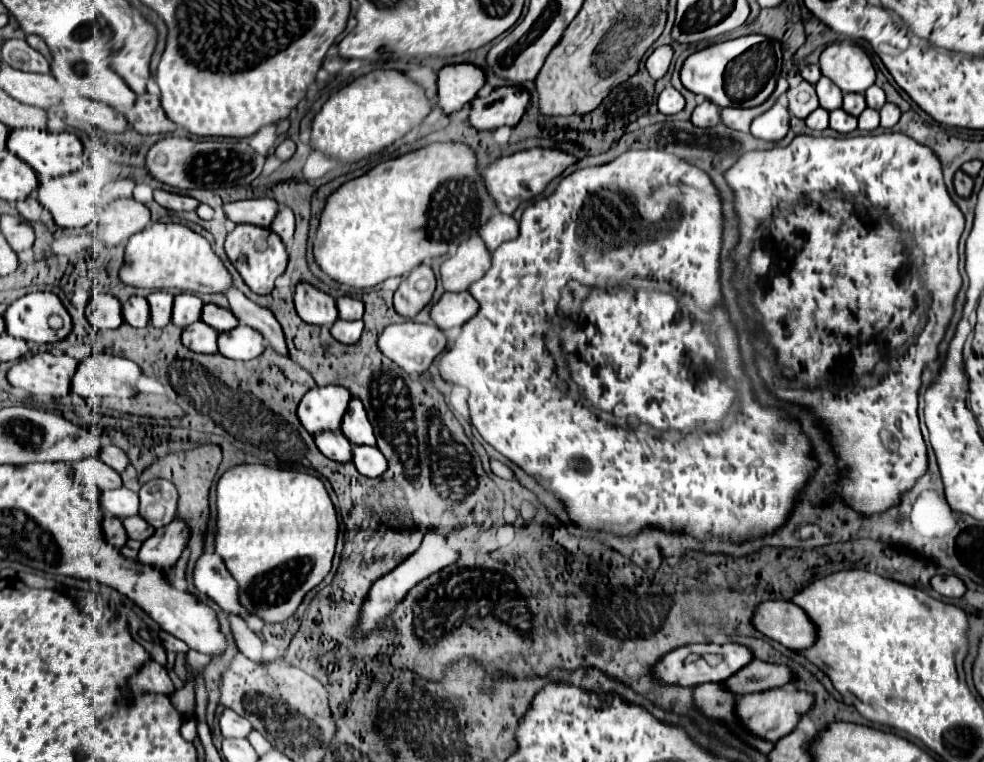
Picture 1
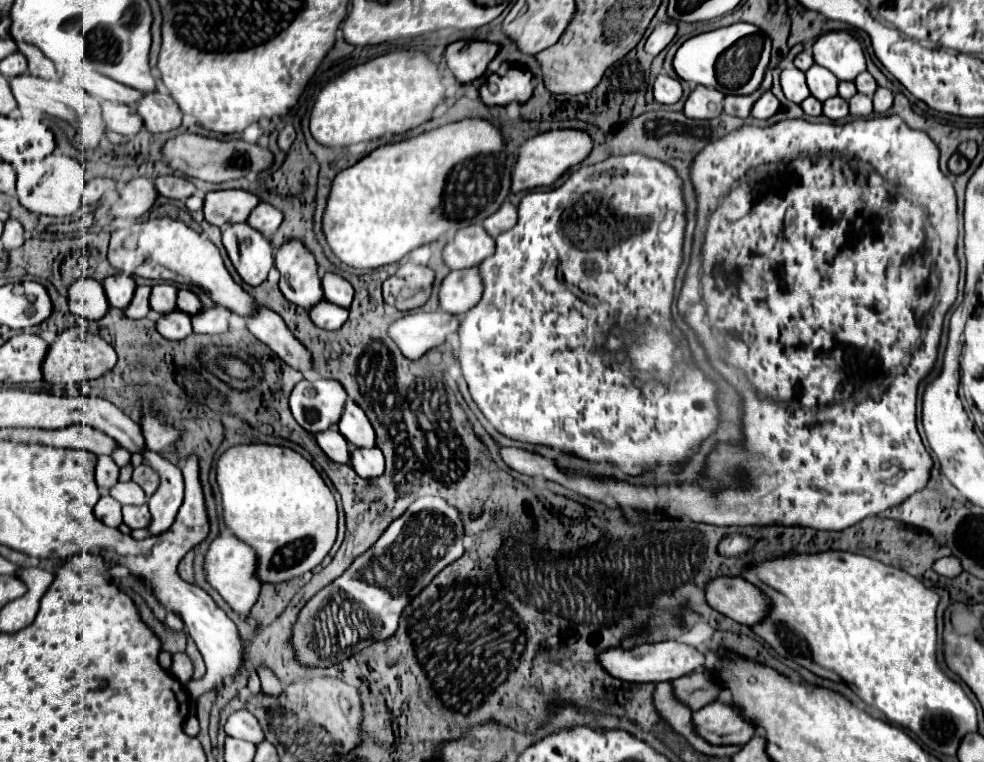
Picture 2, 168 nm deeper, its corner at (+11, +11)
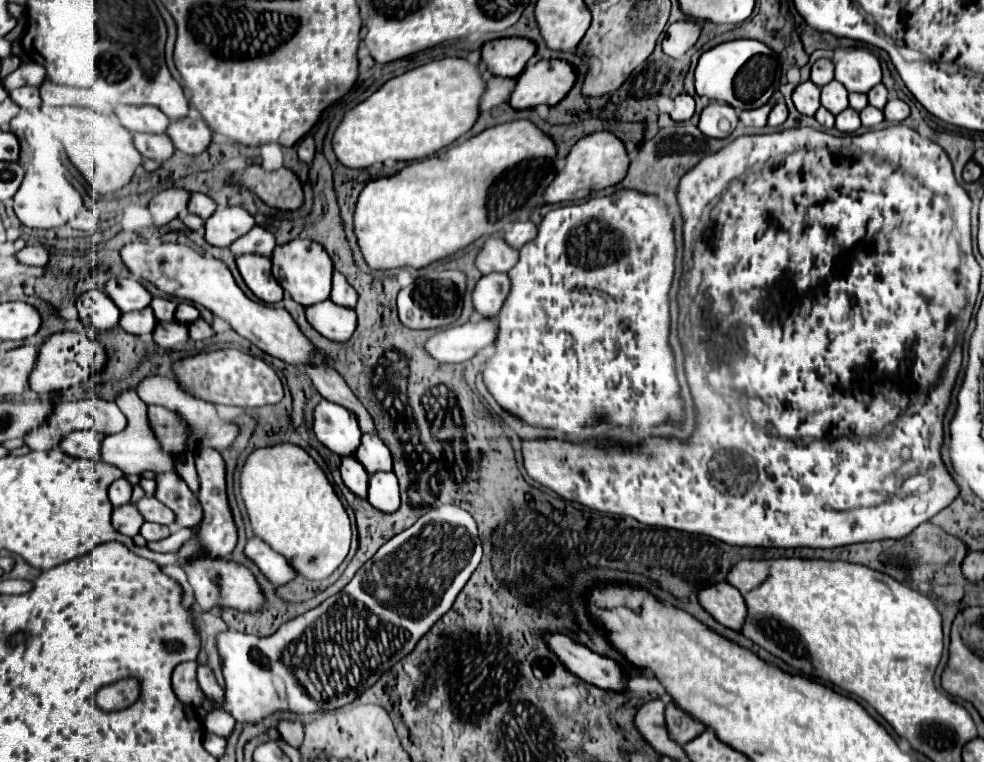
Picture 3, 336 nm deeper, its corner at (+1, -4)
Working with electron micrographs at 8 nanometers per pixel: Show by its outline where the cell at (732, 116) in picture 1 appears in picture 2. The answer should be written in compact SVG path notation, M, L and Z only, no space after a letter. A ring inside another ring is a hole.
M756 91L756 93L752 93L752 95L728 95L728 97L724 99L724 113L746 119L746 117L750 115L752 105L756 103L756 99L758 99L762 93L764 93L764 91Z

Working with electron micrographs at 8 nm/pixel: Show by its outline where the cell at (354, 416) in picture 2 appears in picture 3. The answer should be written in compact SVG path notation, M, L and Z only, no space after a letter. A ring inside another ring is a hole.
M364 434L362 442L356 450L356 458L364 464L368 474L374 472L390 472L392 470L392 456L386 444L376 434Z

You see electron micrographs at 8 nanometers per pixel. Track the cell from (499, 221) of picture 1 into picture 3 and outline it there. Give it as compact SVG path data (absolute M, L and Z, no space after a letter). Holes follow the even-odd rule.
M526 220L526 222L514 222L514 224L510 224L506 230L504 230L504 240L512 246L512 248L522 248L522 244L526 244L526 242L530 242L534 236L536 236L536 226L530 222L530 220Z

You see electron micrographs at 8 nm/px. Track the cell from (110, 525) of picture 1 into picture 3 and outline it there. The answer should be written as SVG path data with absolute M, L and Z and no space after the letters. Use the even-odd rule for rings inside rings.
M124 504L120 508L114 508L114 512L112 512L112 526L124 536L134 538L142 524L144 524L144 520L142 520L140 512L134 508L134 504Z

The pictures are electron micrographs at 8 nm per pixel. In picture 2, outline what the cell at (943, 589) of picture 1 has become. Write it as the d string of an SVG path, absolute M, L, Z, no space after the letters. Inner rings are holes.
M950 555L950 557L938 559L934 563L934 571L940 573L940 575L944 575L944 577L956 577L956 575L962 573L962 565L960 565L960 559L956 559L956 557Z

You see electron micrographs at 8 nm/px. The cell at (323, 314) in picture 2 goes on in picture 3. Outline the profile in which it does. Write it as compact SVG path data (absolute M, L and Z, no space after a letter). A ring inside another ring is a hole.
M332 300L314 304L314 308L306 310L306 318L324 338L334 342L348 342L356 330L356 312L352 308L338 308Z

